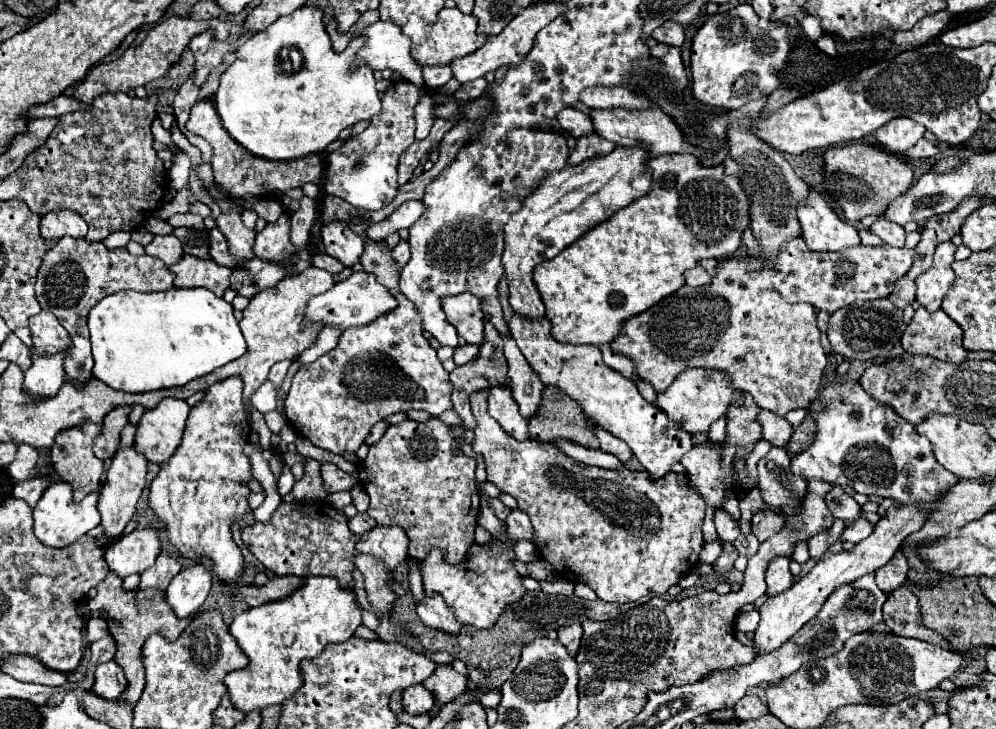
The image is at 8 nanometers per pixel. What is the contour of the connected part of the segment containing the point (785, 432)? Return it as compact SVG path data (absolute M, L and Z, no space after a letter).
M761 411L759 421L763 425L763 439L769 441L773 447L785 447L793 435L793 427L785 417L773 415L771 411Z

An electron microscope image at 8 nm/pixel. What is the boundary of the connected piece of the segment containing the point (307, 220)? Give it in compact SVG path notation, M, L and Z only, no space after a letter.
M301 197L299 209L291 213L291 243L301 249L309 241L309 231L317 219L317 201Z

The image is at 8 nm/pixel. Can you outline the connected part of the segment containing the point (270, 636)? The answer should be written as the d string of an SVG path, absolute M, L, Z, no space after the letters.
M303 577L303 583L291 595L237 615L229 631L249 657L249 665L225 677L233 705L249 713L283 703L301 687L299 663L317 657L329 643L347 641L359 625L361 607L353 587L341 587L333 577Z

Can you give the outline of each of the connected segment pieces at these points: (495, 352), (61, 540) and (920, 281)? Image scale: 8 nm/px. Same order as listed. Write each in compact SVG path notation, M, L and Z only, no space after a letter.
M485 321L485 339L483 343L479 345L479 355L477 359L473 359L471 363L467 365L461 365L461 367L455 367L451 373L451 383L453 383L453 409L461 415L463 419L463 425L467 429L473 429L475 427L475 419L473 419L473 413L471 413L471 405L469 405L469 395L473 391L479 391L479 389L485 389L485 387L493 387L495 383L499 385L507 385L505 383L505 357L503 357L503 351L501 351L501 335L499 331L491 325L491 321Z
M57 481L51 483L43 497L39 499L39 503L33 509L33 517L35 517L35 535L41 543L49 545L49 547L67 547L71 543L75 543L81 535L85 535L87 531L91 531L93 527L99 525L99 511L97 511L97 499L99 499L99 491L89 493L87 497L83 497L79 503L73 501L71 495L71 487L65 481Z
M951 241L939 243L935 249L935 259L929 271L917 277L917 303L927 311L937 311L941 307L941 299L947 295L955 273L951 269L955 255L955 245Z

